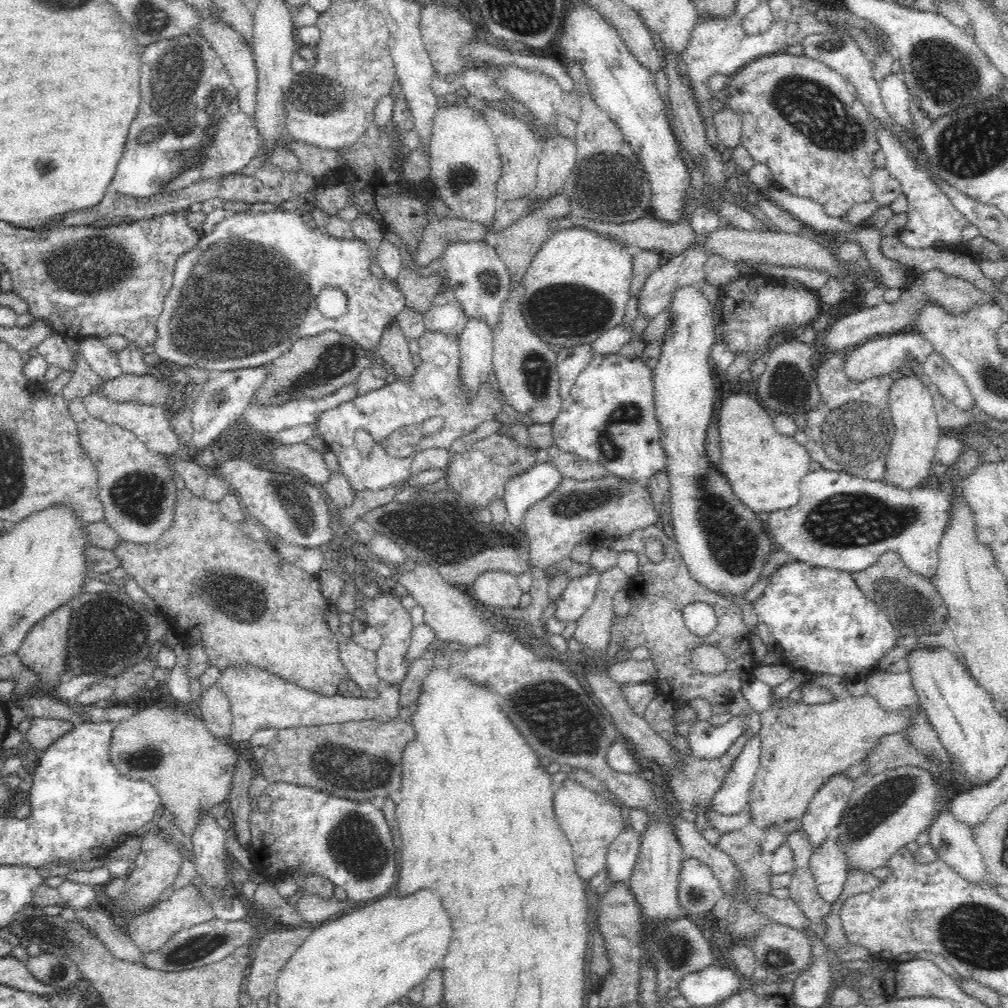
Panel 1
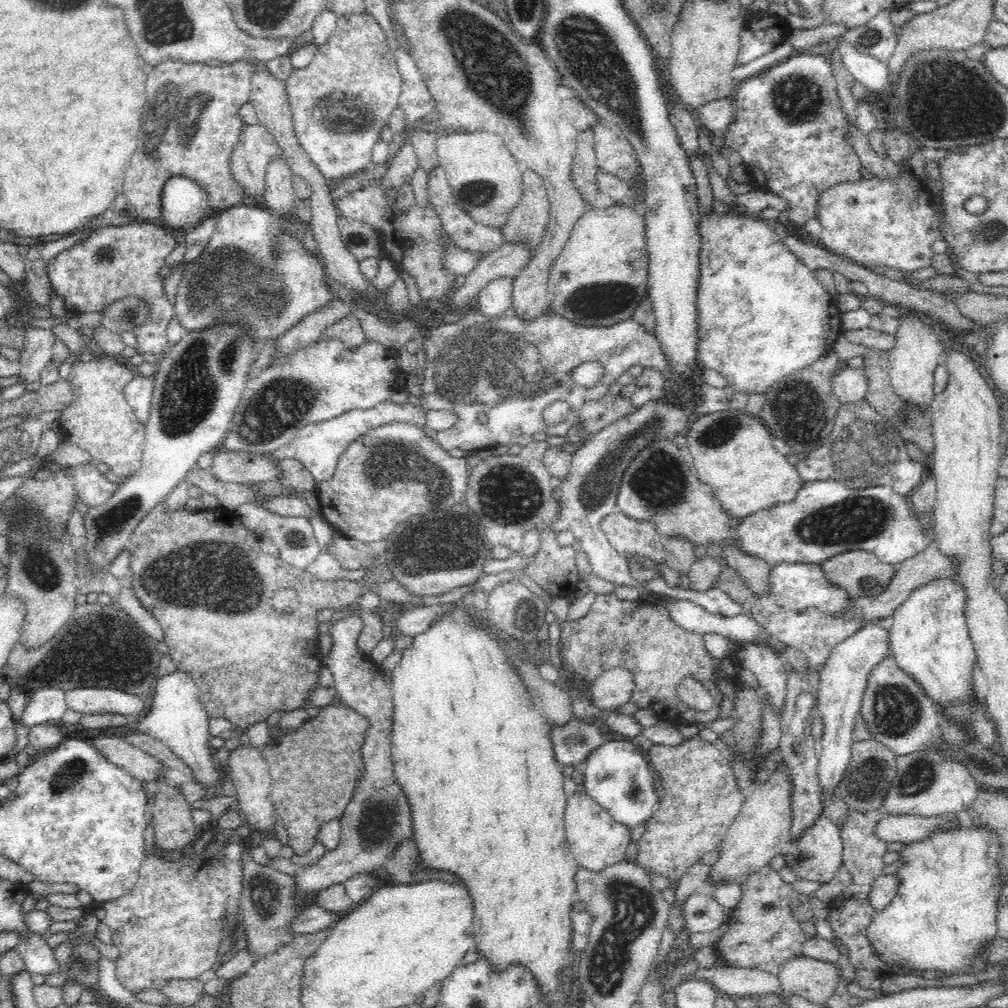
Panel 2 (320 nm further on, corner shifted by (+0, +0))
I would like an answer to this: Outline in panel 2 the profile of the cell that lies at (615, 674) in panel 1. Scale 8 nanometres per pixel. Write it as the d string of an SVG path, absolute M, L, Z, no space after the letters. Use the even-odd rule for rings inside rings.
M614 668L596 678L590 686L588 700L600 710L618 708L631 700L634 676L624 668Z

